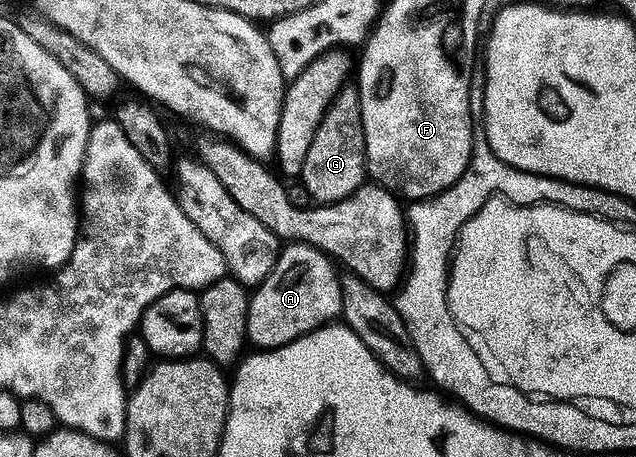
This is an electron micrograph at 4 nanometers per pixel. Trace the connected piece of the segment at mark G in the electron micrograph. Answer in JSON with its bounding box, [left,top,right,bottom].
[299,85,368,204]

